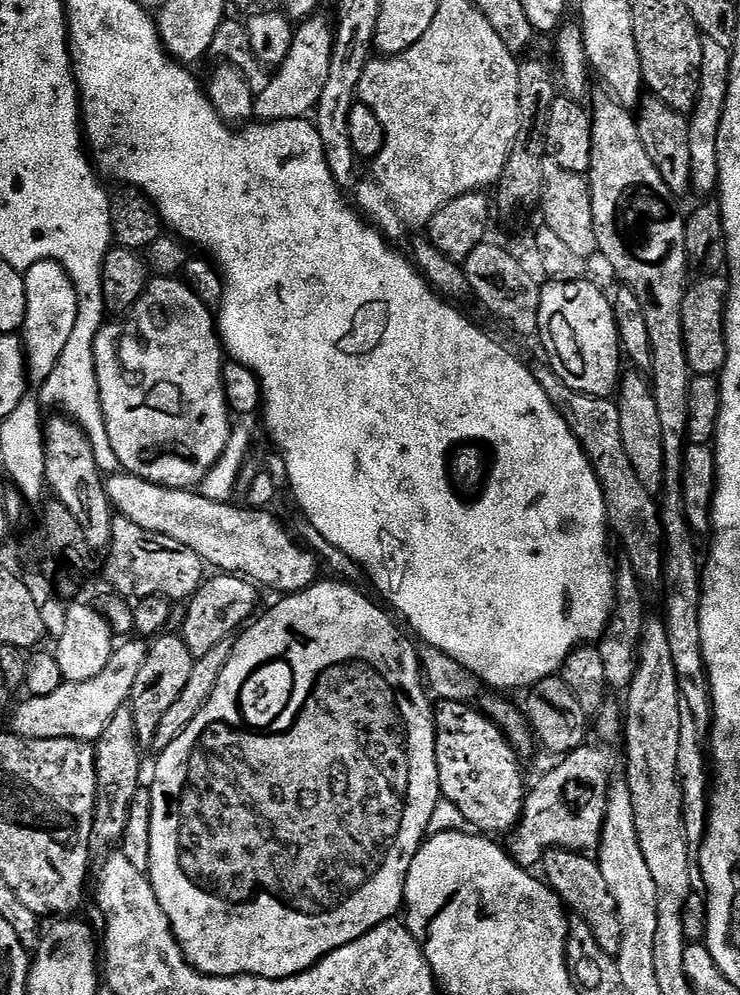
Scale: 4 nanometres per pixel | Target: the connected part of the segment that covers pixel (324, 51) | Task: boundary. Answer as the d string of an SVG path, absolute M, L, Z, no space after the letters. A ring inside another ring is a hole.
M316 14L303 21L295 29L295 34L286 62L280 64L278 71L269 79L266 90L257 95L257 121L303 120L315 109L318 98L322 98L322 90L326 90L326 78L330 78L332 61L333 25L328 25L320 14Z

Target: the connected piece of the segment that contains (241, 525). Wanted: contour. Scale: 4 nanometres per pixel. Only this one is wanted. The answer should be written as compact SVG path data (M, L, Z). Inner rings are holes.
M123 470L109 475L106 487L108 501L119 515L130 518L136 526L142 526L142 530L166 534L166 538L190 546L209 569L239 574L265 589L277 588L280 594L301 592L317 583L317 555L291 531L288 533L271 516L271 511L253 510L248 506L235 508L232 502L211 501L200 490L158 486Z

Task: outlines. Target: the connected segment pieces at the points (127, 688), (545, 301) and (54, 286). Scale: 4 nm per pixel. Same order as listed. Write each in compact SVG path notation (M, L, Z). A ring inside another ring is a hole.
M125 639L115 649L109 664L96 678L89 681L66 682L58 686L54 694L25 699L25 704L17 710L16 717L10 724L11 731L31 740L46 738L74 738L89 742L99 740L102 730L110 726L110 718L114 718L114 714L118 714L118 710L131 701L132 693L136 691L138 674L146 666L149 649L147 639Z
M585 278L582 280L554 280L545 283L540 289L542 294L542 302L538 310L538 326L540 331L538 333L538 340L544 343L544 348L548 351L547 363L550 365L553 372L555 372L558 379L566 386L570 386L570 390L578 390L587 396L602 396L605 398L611 397L617 391L618 385L622 379L622 367L620 368L620 360L622 364L622 349L620 346L620 335L618 334L618 326L616 325L616 310L611 299L604 297L604 292L596 284L591 284L591 279Z
M43 260L23 273L26 286L26 319L22 329L24 358L28 369L28 382L32 386L44 385L54 374L70 334L80 323L80 296L76 293L70 274L57 260Z

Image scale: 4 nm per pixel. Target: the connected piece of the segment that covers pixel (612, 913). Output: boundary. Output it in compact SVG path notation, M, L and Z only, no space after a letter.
M552 848L544 856L543 868L543 879L558 893L567 911L575 919L590 926L590 934L598 938L598 946L602 946L606 954L619 956L622 946L622 918L619 917L618 902L606 878L602 876L599 863L591 855L582 852L566 852L562 848Z

